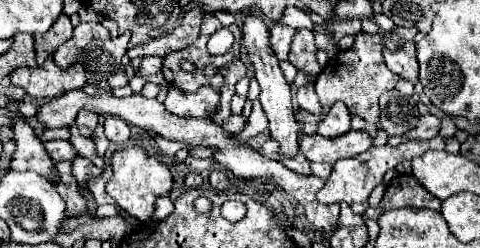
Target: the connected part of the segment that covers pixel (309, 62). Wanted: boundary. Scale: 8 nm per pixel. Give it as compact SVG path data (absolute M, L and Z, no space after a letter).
M297 30L293 40L291 40L291 48L289 48L289 62L297 68L297 70L305 70L309 74L319 74L321 66L315 58L315 38L311 30Z

